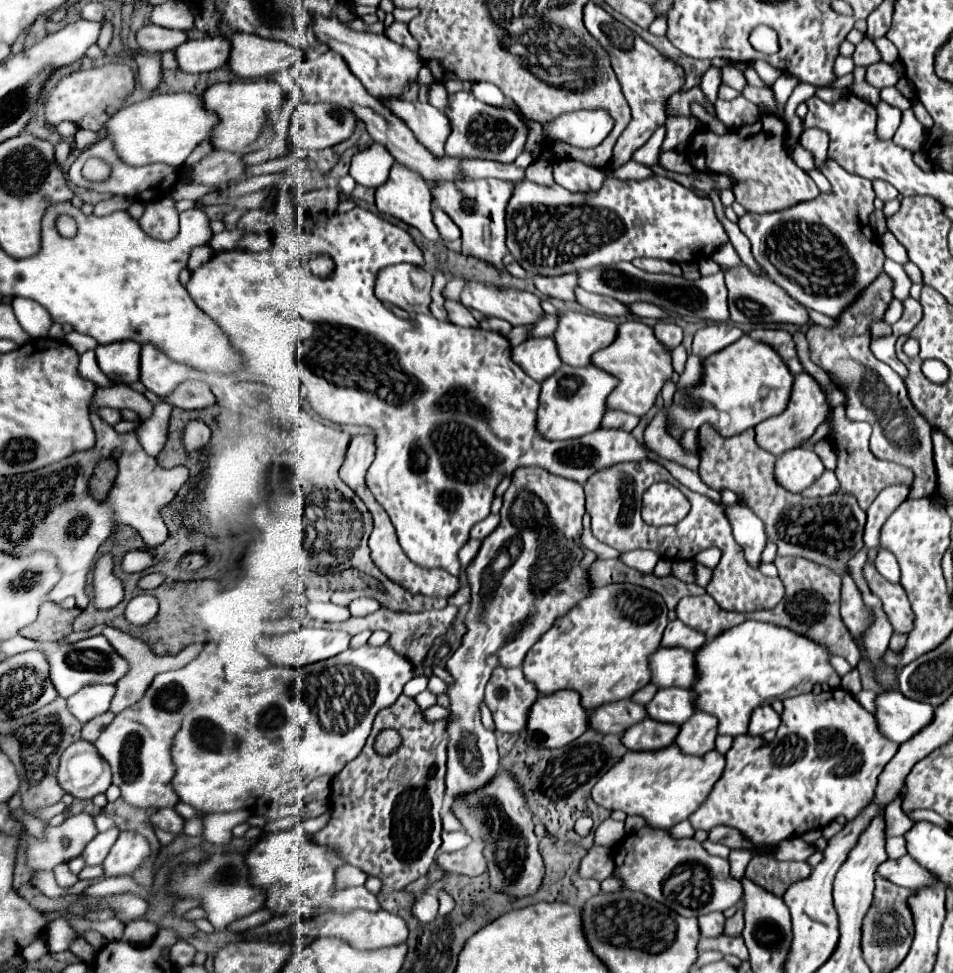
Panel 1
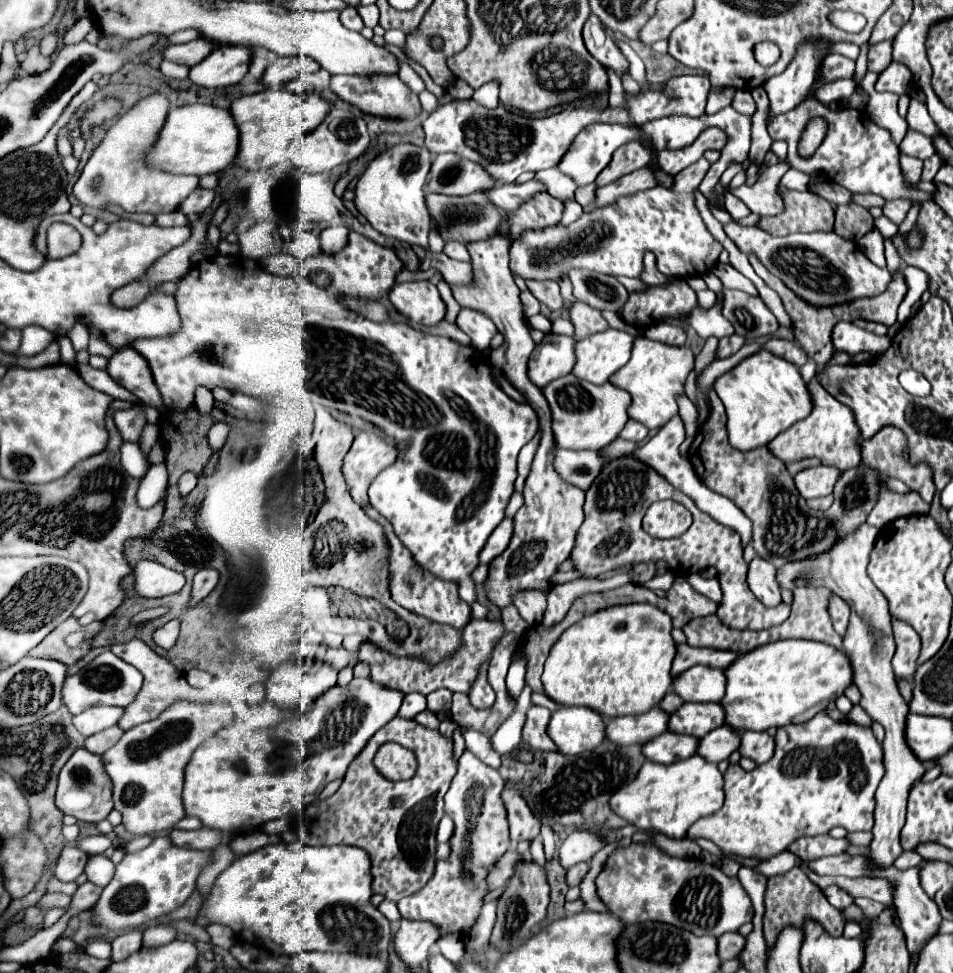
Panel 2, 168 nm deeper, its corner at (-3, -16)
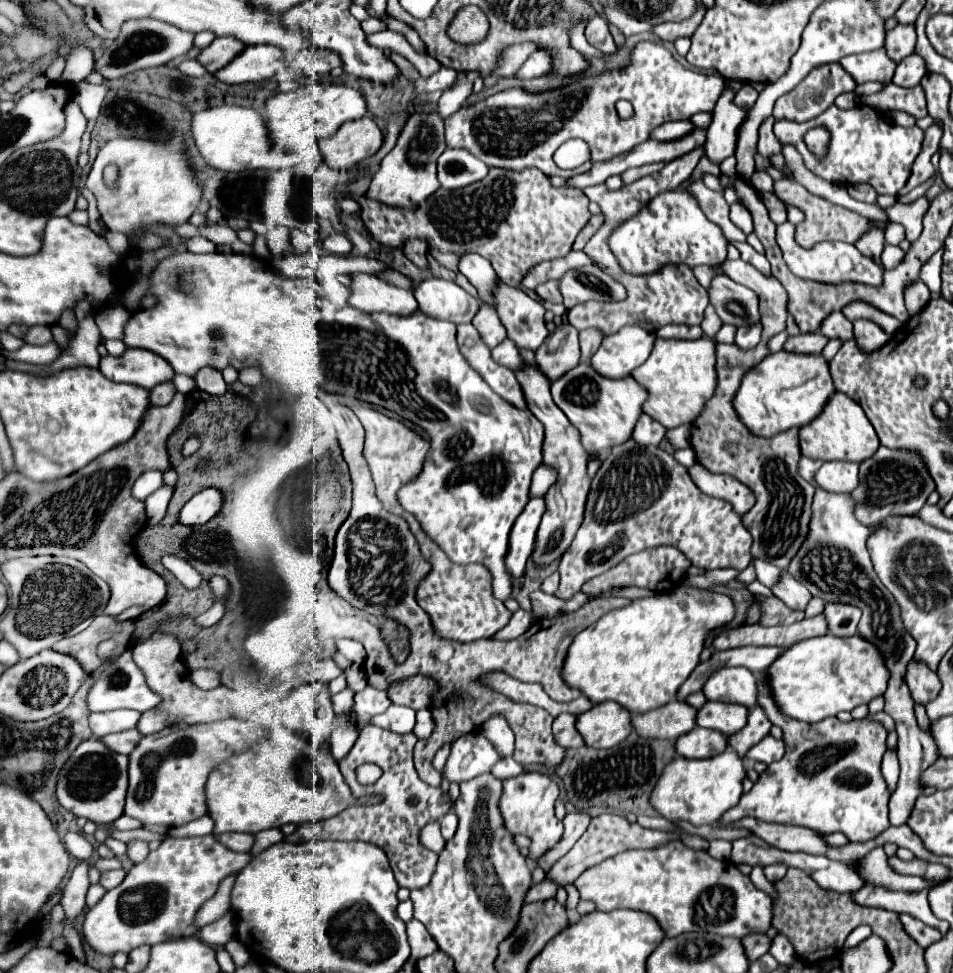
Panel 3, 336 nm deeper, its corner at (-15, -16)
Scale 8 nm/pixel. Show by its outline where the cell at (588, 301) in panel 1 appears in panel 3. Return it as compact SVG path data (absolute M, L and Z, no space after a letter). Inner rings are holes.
M587 328L587 330L579 332L581 354L583 354L583 356L581 356L581 360L583 360L583 362L587 362L587 360L593 356L593 352L599 348L601 340L603 340L603 332L595 332L595 330L591 330L591 328Z

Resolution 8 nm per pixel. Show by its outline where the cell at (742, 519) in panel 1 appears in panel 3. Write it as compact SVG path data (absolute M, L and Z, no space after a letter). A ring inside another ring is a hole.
M781 572L779 582L771 586L771 592L793 610L805 610L807 602L811 600L809 590L803 584L799 584L799 580L795 580L789 572Z

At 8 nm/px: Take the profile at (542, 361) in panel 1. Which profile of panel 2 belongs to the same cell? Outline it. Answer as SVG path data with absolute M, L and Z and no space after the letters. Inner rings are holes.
M545 334L535 346L529 360L529 378L539 386L547 386L551 380L571 372L575 364L575 340L571 336Z

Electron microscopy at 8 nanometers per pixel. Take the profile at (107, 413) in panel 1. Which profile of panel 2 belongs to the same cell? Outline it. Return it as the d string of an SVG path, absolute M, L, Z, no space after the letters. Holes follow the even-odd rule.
M133 404L131 410L125 412L115 412L115 424L123 436L125 442L137 444L141 440L141 432L147 424L145 420L145 406L143 404Z

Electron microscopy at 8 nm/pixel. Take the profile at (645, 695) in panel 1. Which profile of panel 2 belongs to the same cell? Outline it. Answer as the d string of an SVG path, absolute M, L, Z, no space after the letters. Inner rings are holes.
M671 690L671 692L667 692L667 696L661 700L659 706L663 706L663 710L667 710L667 712L675 712L681 704L683 704L683 698Z

